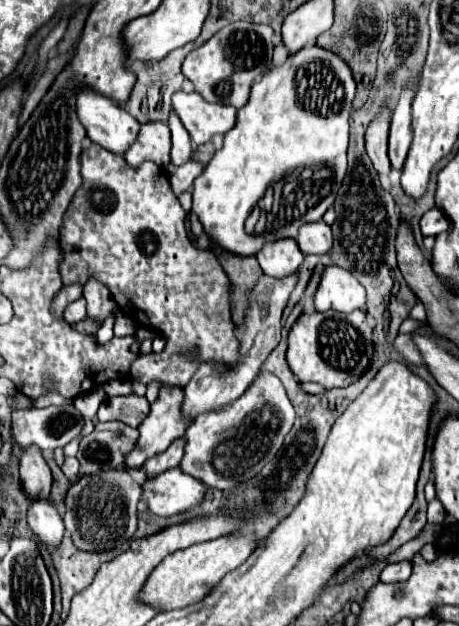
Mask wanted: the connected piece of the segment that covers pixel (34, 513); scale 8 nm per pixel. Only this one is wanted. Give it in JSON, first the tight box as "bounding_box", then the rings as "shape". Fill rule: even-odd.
{"bounding_box":[28,498,64,548],"shape":[[[40,498],[32,502],[32,506],[28,508],[28,524],[40,536],[40,540],[44,540],[52,548],[62,540],[64,522],[50,500]]]}

